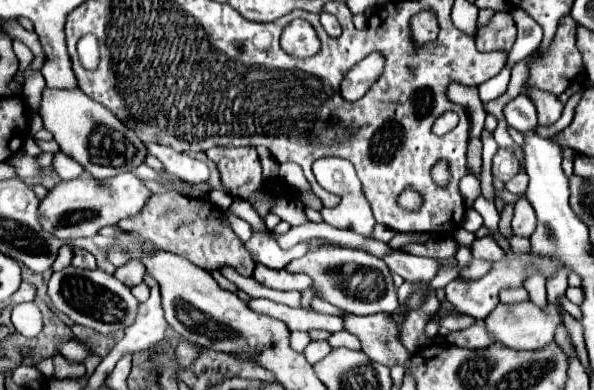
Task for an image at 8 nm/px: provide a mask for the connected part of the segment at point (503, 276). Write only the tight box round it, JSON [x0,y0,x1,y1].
[446,196,562,320]

